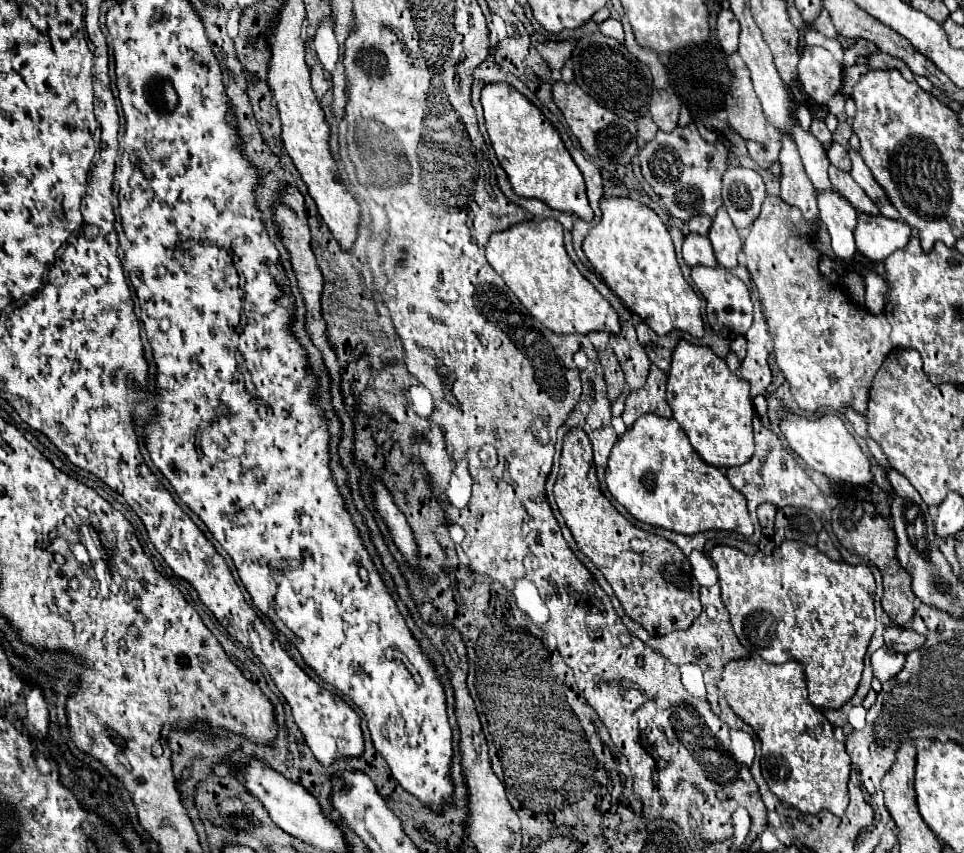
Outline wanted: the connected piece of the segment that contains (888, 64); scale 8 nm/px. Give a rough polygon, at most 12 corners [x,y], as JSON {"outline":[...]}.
{"outline":[[877,52],[869,56],[869,68],[899,70],[905,80],[913,74],[905,62],[889,54]]}

